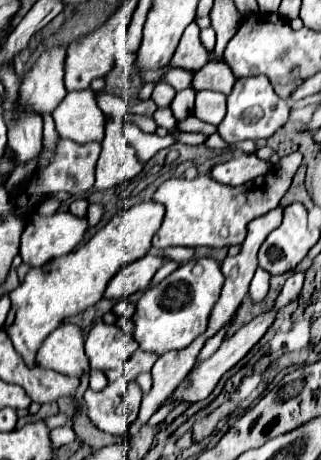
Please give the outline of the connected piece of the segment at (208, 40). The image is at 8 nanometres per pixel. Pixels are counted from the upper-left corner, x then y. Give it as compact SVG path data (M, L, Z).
M213 27L201 31L201 43L203 43L203 45L207 47L207 51L209 51L209 61L224 60L222 57L218 58L213 55L213 47L215 47L215 29L213 29Z

